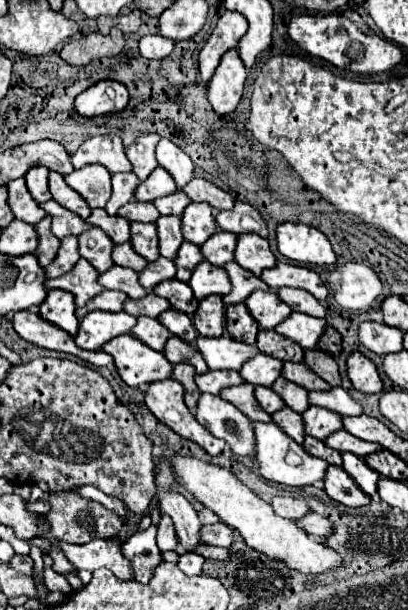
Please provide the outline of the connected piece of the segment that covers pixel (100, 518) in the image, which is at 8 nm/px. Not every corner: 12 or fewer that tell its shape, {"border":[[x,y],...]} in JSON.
{"border":[[71,490],[51,492],[43,514],[57,574],[77,574],[59,544],[113,538],[121,516]]}

